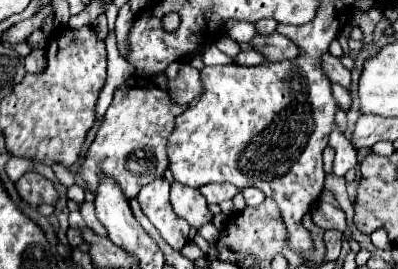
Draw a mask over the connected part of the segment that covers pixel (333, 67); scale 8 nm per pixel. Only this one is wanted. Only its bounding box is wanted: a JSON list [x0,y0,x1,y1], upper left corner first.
[323,53,351,91]

